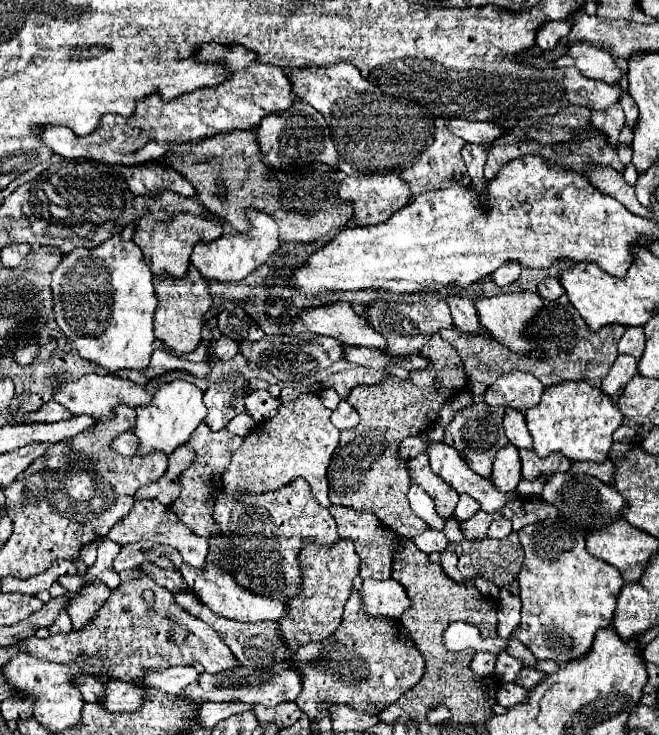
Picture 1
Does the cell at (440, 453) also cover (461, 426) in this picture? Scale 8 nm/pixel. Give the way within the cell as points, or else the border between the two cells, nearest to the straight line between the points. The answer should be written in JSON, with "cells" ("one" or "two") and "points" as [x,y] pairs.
{"cells":"two","points":[[444,441],[458,451],[458,454],[466,461],[470,470],[484,478],[490,479]]}

